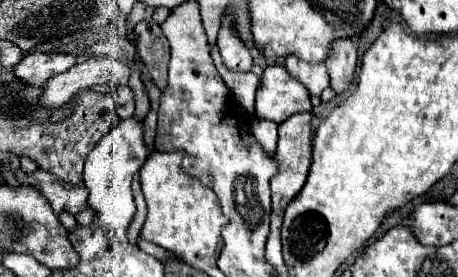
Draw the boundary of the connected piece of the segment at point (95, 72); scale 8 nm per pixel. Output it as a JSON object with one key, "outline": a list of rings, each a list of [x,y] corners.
{"outline":[[[91,57],[79,61],[67,73],[51,77],[43,89],[43,103],[51,107],[65,105],[79,89],[89,89],[95,85],[127,85],[131,69],[111,57]]]}

